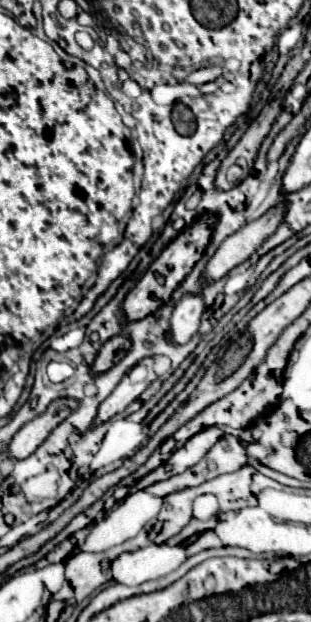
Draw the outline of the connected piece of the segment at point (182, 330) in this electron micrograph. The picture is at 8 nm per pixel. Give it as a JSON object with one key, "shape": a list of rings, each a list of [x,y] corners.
{"shape":[[[199,294],[183,296],[177,302],[173,316],[169,320],[169,336],[171,336],[173,344],[181,346],[181,344],[189,342],[193,334],[197,334],[203,310],[205,310],[205,306],[203,306],[203,300]]]}

